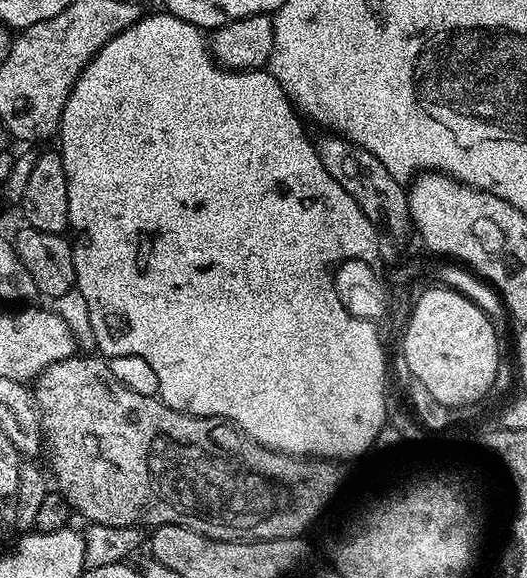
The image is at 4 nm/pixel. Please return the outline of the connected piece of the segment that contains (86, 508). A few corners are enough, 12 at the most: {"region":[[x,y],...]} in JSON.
{"region":[[76,355],[33,382],[88,522],[299,537],[334,460],[177,412]]}

